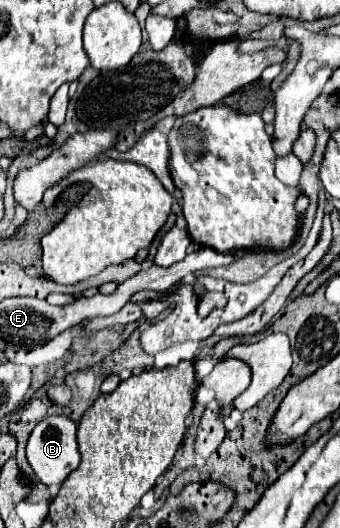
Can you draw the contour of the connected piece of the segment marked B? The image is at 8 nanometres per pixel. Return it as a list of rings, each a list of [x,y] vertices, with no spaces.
[[[48,416],[30,434],[28,448],[26,448],[28,462],[36,476],[46,484],[46,486],[60,486],[66,476],[78,468],[80,464],[80,454],[78,454],[78,444],[76,444],[76,424],[66,418],[66,416]]]

